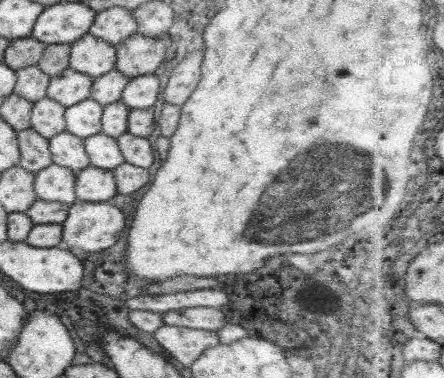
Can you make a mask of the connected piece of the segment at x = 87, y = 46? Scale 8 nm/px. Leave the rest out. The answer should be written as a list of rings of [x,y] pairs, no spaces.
[[[91,34],[70,45],[69,68],[96,79],[114,70],[116,66],[116,46]]]

